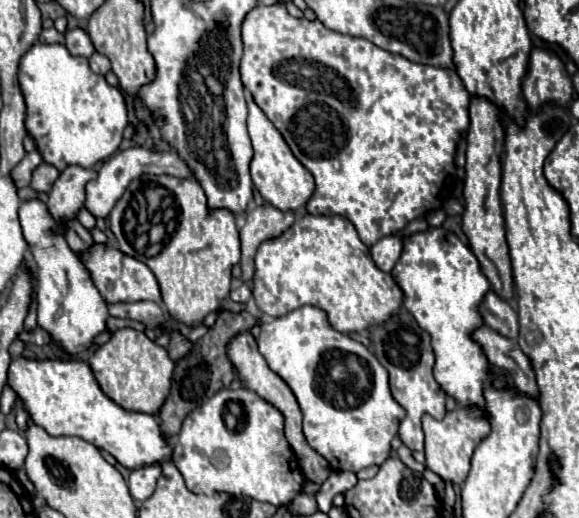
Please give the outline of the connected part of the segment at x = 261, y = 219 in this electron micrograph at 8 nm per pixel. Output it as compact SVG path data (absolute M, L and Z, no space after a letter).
M268 202L246 212L246 224L240 230L240 240L242 240L240 266L242 266L244 282L252 280L254 254L256 254L256 248L260 246L260 242L274 238L276 234L282 234L284 230L288 230L294 224L294 220L296 220L296 212L292 212L292 210L282 212Z

